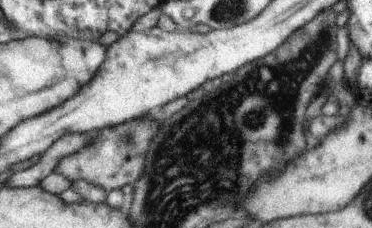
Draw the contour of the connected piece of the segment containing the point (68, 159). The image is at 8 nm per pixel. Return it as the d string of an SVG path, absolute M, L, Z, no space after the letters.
M144 115L132 121L125 121L120 125L99 129L96 135L77 152L63 157L57 163L53 172L63 174L69 182L87 180L93 186L99 186L109 193L113 189L120 189L127 184L135 184L147 168L147 154L151 142L160 132L163 123Z

